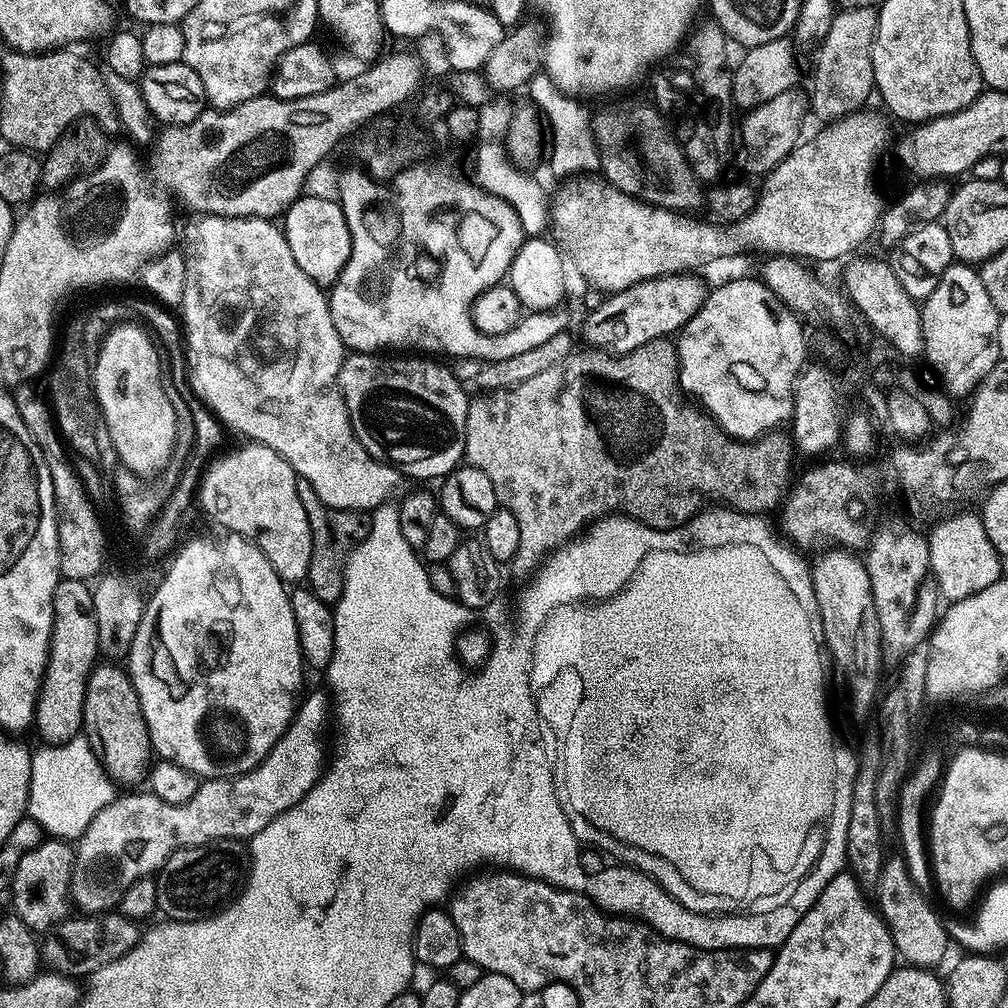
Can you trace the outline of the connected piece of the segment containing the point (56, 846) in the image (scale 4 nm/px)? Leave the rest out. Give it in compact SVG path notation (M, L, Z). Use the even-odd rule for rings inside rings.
M46 838L38 846L34 846L34 850L30 850L26 854L22 854L22 862L18 862L18 866L12 875L12 887L10 889L10 897L12 896L12 904L15 915L22 918L22 922L26 922L26 926L31 928L37 934L43 934L55 929L57 926L69 919L70 911L74 904L72 897L73 879L72 868L76 865L76 853L71 843L65 842L59 838Z

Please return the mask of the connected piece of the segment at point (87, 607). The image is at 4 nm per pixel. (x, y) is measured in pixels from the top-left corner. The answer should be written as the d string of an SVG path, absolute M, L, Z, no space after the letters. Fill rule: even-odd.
M61 579L54 596L52 646L45 684L36 708L35 725L45 745L64 744L79 735L84 726L84 695L88 675L101 655L98 622L94 618L92 588L83 580Z

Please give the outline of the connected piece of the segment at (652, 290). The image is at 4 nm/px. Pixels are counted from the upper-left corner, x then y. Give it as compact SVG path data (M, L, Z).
M669 274L643 280L621 292L611 293L597 309L584 317L584 340L589 349L613 356L624 356L630 350L638 350L651 340L663 340L679 333L684 325L698 314L708 297L709 285L704 285L696 274Z

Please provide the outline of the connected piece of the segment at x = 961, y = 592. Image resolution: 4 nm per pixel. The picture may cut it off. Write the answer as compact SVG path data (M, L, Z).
M979 515L954 516L944 521L927 537L927 542L930 576L933 581L936 579L939 595L944 595L945 601L966 600L986 590L1002 575L1002 557L994 550L990 538L986 538L986 526Z

